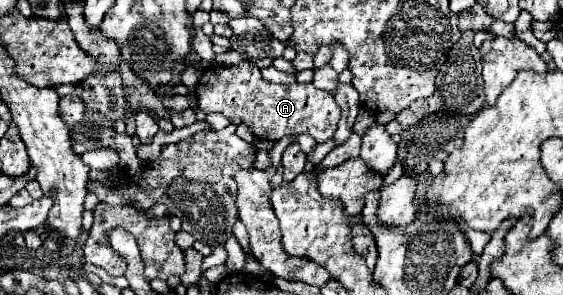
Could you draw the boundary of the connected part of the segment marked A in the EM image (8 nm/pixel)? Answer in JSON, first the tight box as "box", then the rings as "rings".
{"box":[194,60,340,142],"rings":[[[242,60],[236,66],[208,66],[194,86],[194,92],[198,96],[198,108],[204,114],[220,112],[224,116],[236,116],[254,132],[254,136],[272,142],[294,134],[308,134],[316,142],[326,142],[334,136],[340,120],[340,108],[330,92],[316,88],[312,82],[294,82],[288,86],[268,82],[262,78],[260,68],[248,60]]]}

